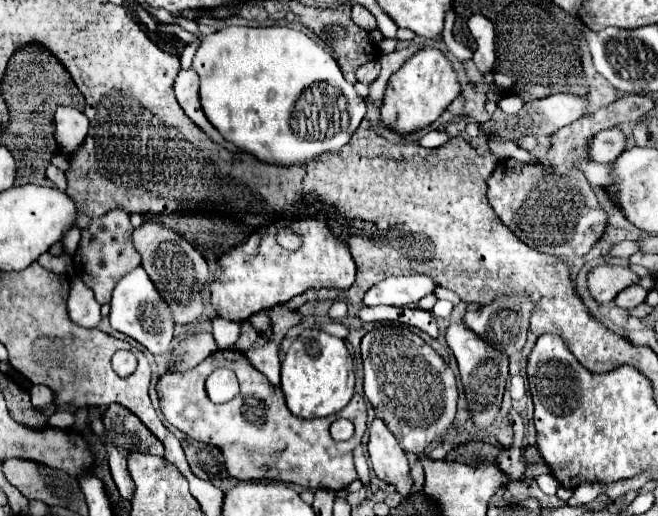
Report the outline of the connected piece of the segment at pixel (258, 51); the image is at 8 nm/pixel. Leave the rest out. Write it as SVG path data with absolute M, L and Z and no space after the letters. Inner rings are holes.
M225 27L211 35L199 35L199 39L201 45L191 67L201 79L199 101L205 117L227 141L261 161L303 165L323 153L339 151L365 117L363 97L345 81L333 55L301 31L291 27ZM269 91L273 95L267 107ZM301 95L305 107L303 113L293 113L293 123L325 123L325 143L315 137L301 139L287 123L287 109L295 109ZM347 109L353 109L351 117L347 117Z

